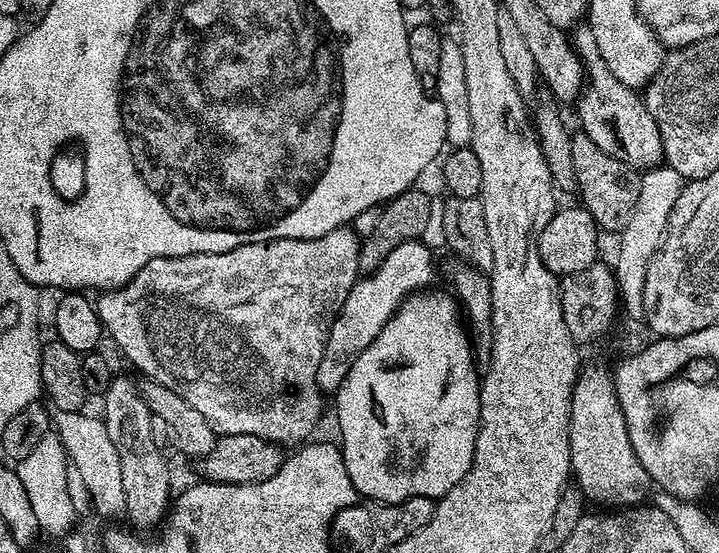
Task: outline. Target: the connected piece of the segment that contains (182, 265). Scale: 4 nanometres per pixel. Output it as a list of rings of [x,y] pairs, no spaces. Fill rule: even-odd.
[[[345,226],[338,230],[330,230],[330,234],[322,234],[322,238],[309,240],[295,240],[282,238],[281,240],[267,240],[254,242],[246,246],[238,246],[234,250],[225,252],[203,252],[197,256],[163,256],[154,258],[134,274],[134,278],[124,287],[115,290],[104,290],[95,297],[94,305],[103,324],[103,331],[112,335],[114,343],[120,347],[120,352],[141,372],[141,377],[158,382],[178,394],[206,422],[217,434],[254,434],[258,438],[268,440],[271,444],[285,446],[300,446],[309,439],[308,436],[316,428],[320,420],[320,399],[322,393],[318,386],[318,362],[322,362],[322,350],[326,350],[326,340],[330,335],[331,326],[351,288],[355,286],[360,271],[360,245],[362,240],[351,227]]]

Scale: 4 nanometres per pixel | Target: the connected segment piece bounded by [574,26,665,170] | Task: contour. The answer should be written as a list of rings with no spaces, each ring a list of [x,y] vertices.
[[[580,26],[575,32],[574,47],[584,61],[586,73],[586,83],[574,104],[576,116],[580,119],[579,127],[588,135],[590,142],[598,146],[598,150],[618,158],[633,170],[661,167],[665,163],[662,138],[658,134],[656,120],[650,118],[643,95],[637,89],[618,82],[618,78],[610,74],[610,66],[606,66],[598,54],[591,28]]]

